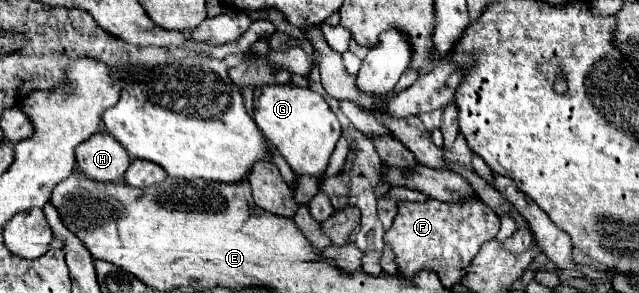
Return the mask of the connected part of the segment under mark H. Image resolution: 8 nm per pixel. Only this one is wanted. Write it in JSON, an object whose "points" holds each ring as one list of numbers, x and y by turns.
{"points":[[97,132,75,148,77,166,97,182,115,182,129,168,127,150,107,132]]}

